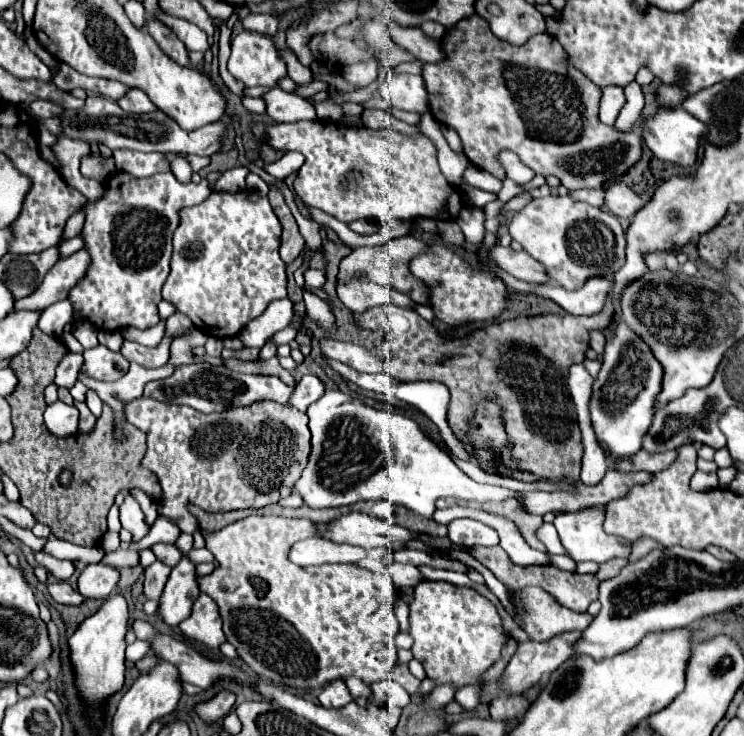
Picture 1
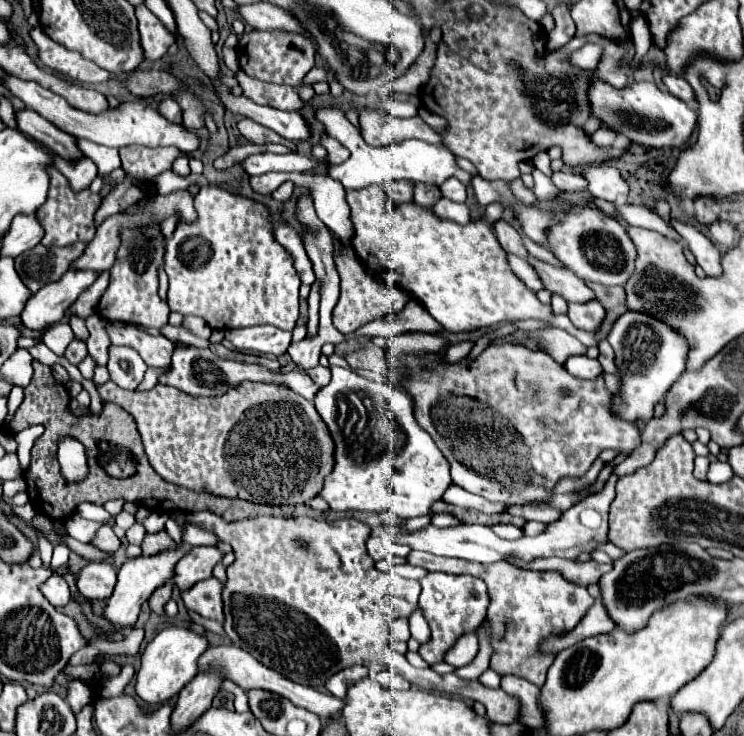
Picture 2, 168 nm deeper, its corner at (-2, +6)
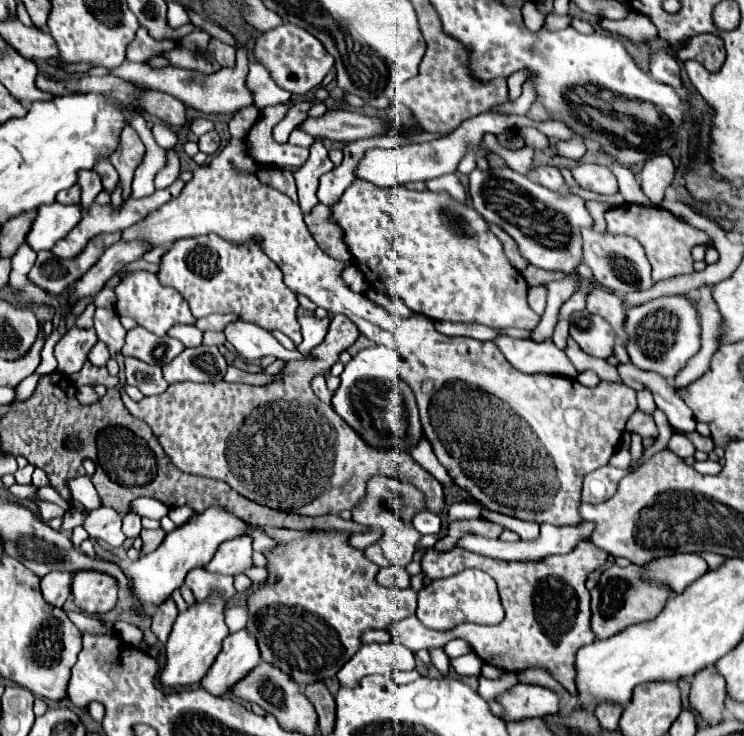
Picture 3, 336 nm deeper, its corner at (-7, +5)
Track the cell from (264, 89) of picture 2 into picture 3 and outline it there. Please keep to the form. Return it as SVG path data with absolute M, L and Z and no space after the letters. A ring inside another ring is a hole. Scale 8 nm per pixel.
M241 44L237 54L237 65L233 69L219 69L211 75L205 75L201 71L189 71L189 69L175 69L175 67L165 67L165 69L153 69L145 63L131 63L125 61L123 65L111 69L113 77L125 79L125 81L137 81L141 85L153 87L157 91L169 93L175 99L179 99L181 103L185 103L187 107L203 113L203 115L213 115L213 113L231 113L237 111L241 107L247 107L253 103L253 95L251 91L245 87L245 77L248 74L248 57L245 45Z

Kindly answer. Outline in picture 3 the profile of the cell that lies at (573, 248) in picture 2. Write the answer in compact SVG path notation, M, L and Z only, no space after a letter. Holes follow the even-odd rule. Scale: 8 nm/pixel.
M583 229L583 261L591 267L593 277L607 289L617 293L633 293L633 291L647 291L653 287L651 279L651 265L645 257L641 243L625 235L611 235L611 233L597 233L595 229Z

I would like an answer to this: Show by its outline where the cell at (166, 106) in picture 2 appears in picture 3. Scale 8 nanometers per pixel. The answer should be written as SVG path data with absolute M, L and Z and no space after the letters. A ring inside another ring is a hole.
M197 117L197 119L191 121L191 131L193 131L197 137L203 135L203 133L207 133L207 131L213 131L213 129L215 129L213 121L209 121L209 119L205 119L205 117Z

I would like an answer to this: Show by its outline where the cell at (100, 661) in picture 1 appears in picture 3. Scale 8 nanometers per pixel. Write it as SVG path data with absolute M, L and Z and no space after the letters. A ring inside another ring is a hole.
M219 505L209 507L203 513L195 513L187 523L175 527L171 533L165 535L163 543L149 555L141 555L135 563L131 563L127 567L127 577L131 579L131 587L133 587L133 595L139 603L147 603L147 605L161 605L165 599L171 597L171 593L175 589L179 589L183 585L185 575L195 569L195 567L203 567L207 565L217 547L229 539L235 537L243 537L249 531L261 531L273 539L281 539L281 541L289 541L289 535L295 537L303 537L305 531L287 531L287 529L275 529L275 527L259 527L259 525L251 525L239 517L235 517L231 511L221 509Z

